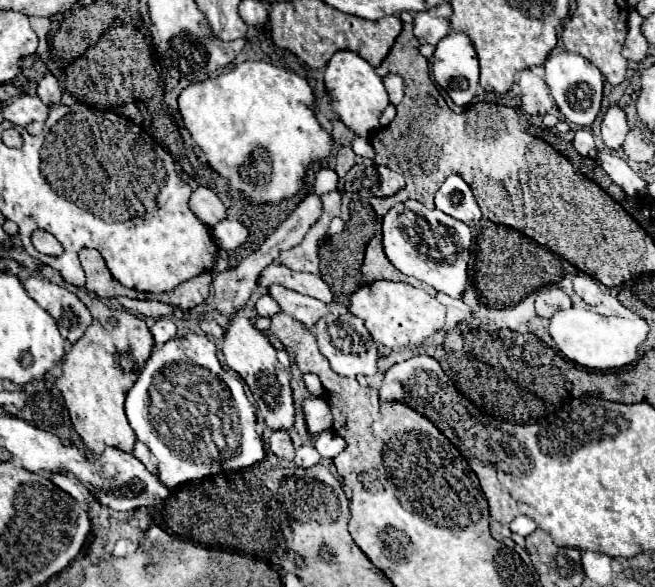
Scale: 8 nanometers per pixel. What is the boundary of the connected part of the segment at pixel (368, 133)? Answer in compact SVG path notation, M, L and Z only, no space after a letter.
M351 50L335 52L325 68L325 88L331 96L331 108L339 120L357 136L371 138L379 128L379 116L389 104L383 80L375 74L375 68Z

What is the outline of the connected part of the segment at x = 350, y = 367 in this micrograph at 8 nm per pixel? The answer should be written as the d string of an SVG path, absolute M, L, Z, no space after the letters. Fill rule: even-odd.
M345 312L343 316L339 314L327 314L325 318L321 318L321 322L317 322L315 326L315 336L319 342L319 350L321 354L329 360L331 368L341 374L341 376L349 376L355 378L359 374L363 376L373 376L377 372L377 344L373 342L369 330L365 328L363 320Z

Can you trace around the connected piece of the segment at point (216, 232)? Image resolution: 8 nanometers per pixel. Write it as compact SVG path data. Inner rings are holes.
M221 220L217 226L211 228L213 238L223 250L233 250L233 246L241 246L247 240L247 230L237 220Z

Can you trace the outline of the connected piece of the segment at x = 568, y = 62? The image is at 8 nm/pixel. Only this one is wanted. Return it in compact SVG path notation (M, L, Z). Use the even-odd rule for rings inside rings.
M559 52L559 54L551 54L545 62L545 82L551 90L551 96L557 104L557 108L561 110L561 114L565 116L565 120L569 124L575 126L589 126L601 106L601 94L603 94L603 76L601 72L583 56L573 54L573 52Z

